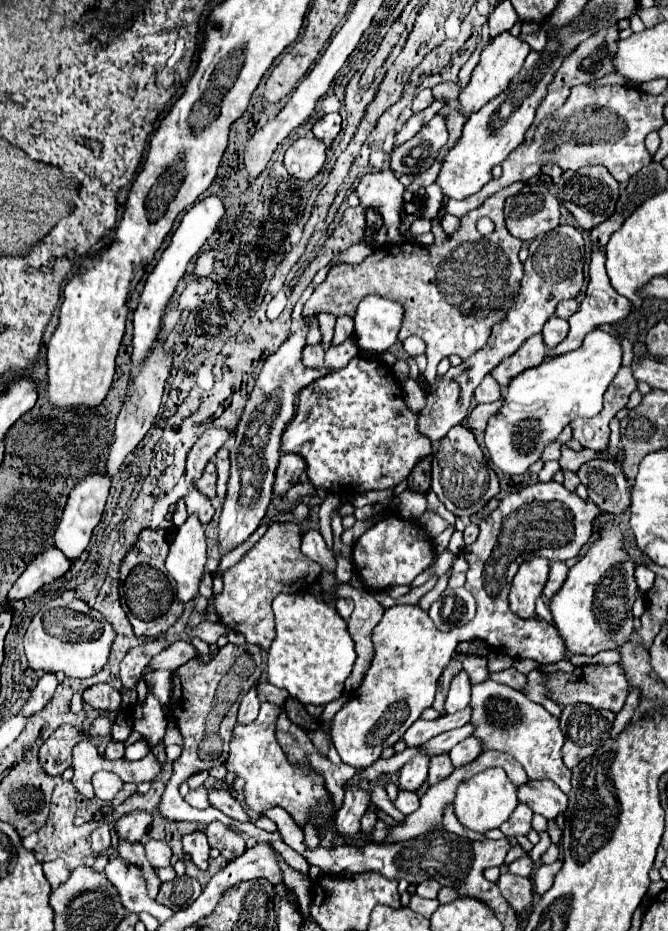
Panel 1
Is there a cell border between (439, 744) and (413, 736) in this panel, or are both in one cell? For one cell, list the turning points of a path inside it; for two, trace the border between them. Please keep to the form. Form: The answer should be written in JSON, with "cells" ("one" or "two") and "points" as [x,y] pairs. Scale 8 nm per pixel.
{"cells":"two","points":[[420,747],[425,745],[426,741],[431,740],[431,738],[439,736],[443,732],[449,732],[449,730],[461,728],[461,726],[471,721]]}

